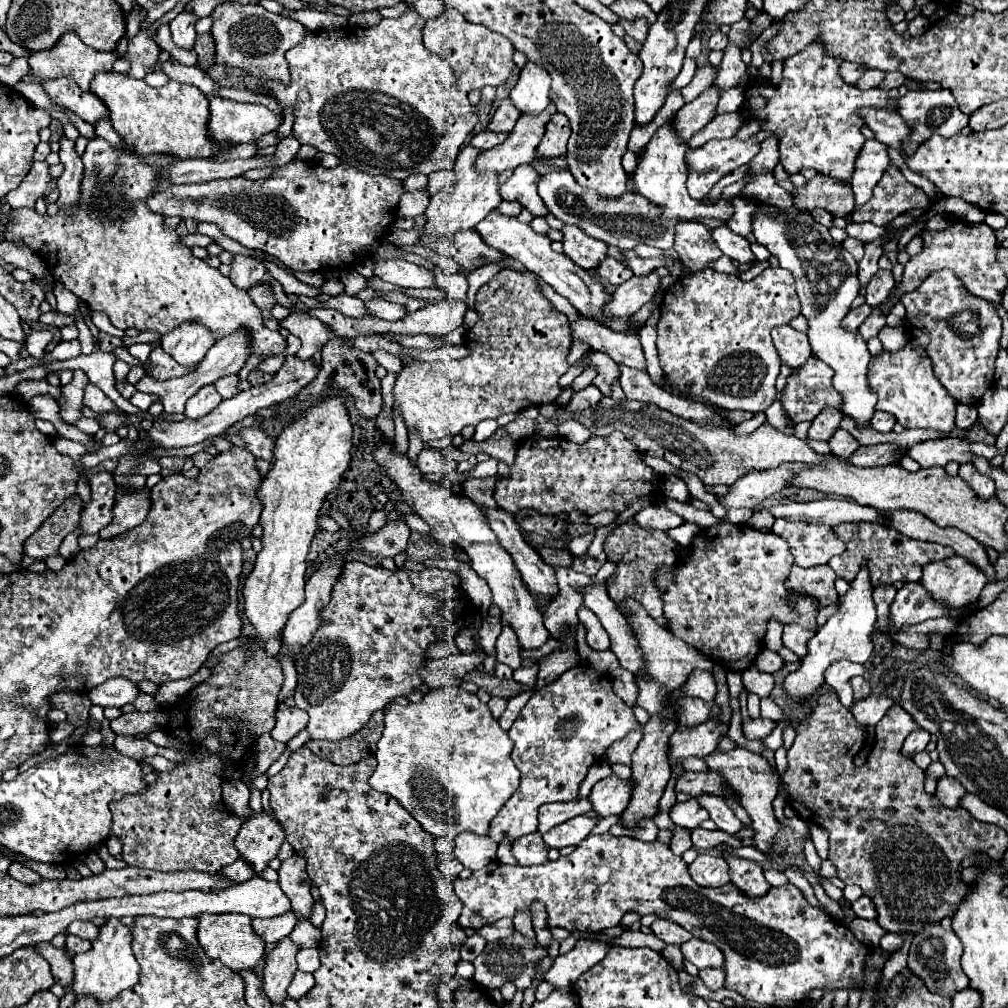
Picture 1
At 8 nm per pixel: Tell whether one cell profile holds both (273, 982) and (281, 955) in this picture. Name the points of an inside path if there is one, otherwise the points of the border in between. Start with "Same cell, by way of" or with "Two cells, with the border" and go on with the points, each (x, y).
Same cell, by way of (283, 967)

